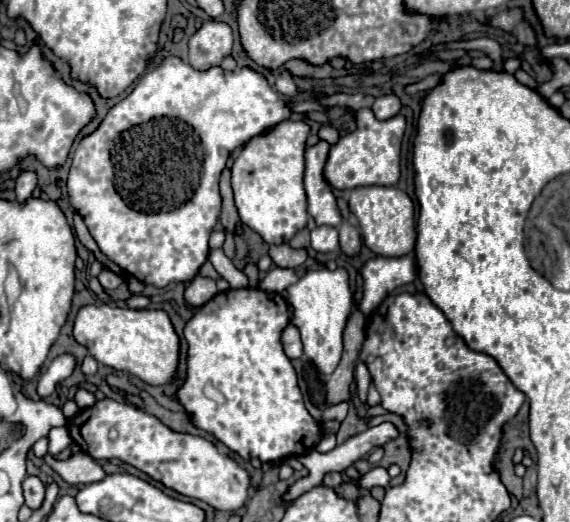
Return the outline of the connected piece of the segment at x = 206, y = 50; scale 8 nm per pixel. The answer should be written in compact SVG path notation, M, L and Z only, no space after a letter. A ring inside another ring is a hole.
M208 21L196 31L190 41L190 65L198 71L208 71L222 63L232 49L232 31L226 23Z

